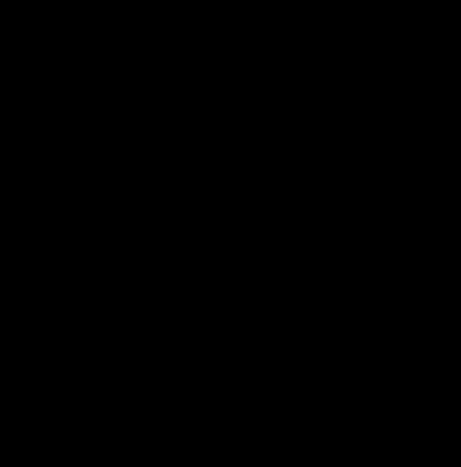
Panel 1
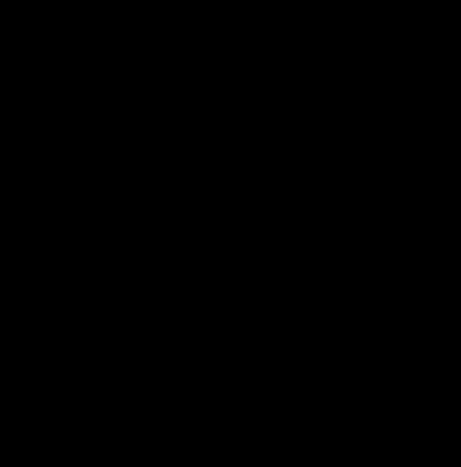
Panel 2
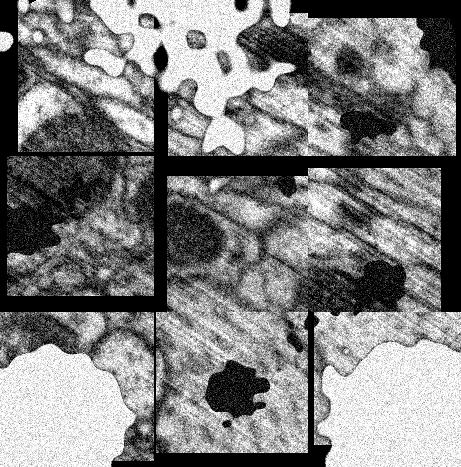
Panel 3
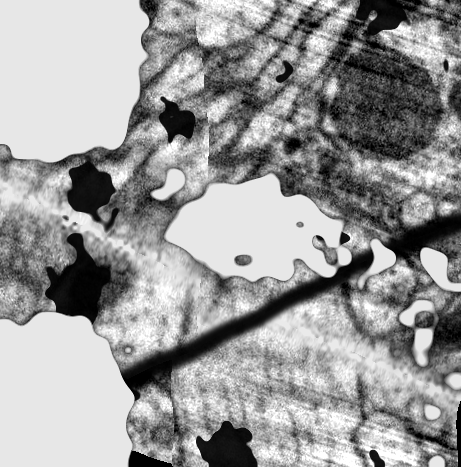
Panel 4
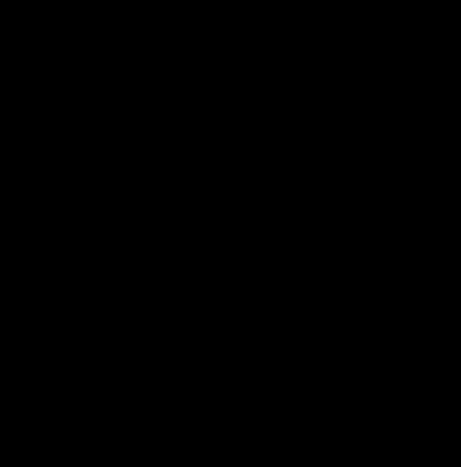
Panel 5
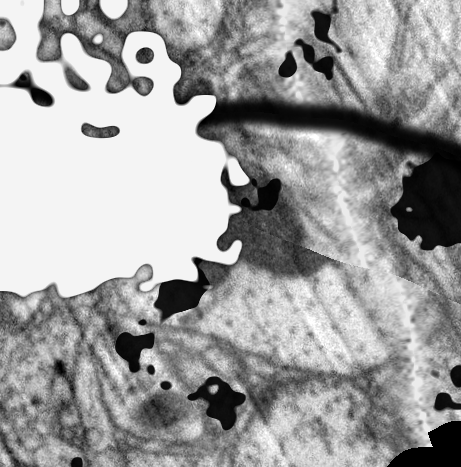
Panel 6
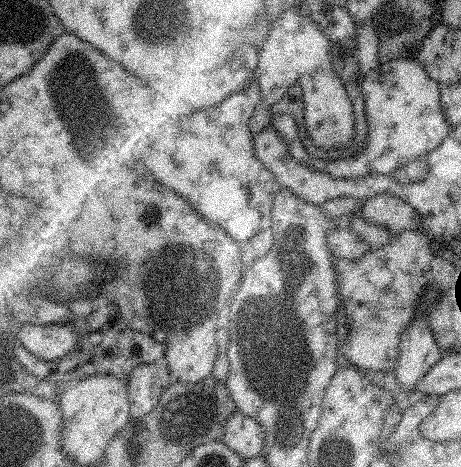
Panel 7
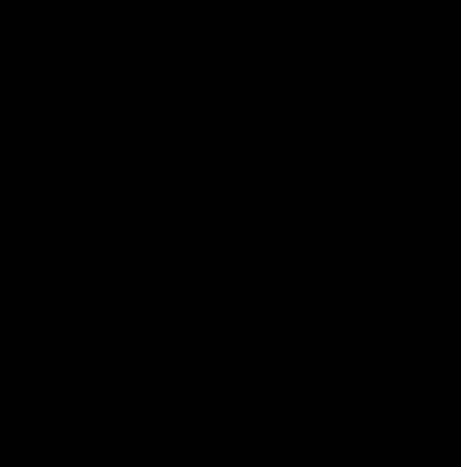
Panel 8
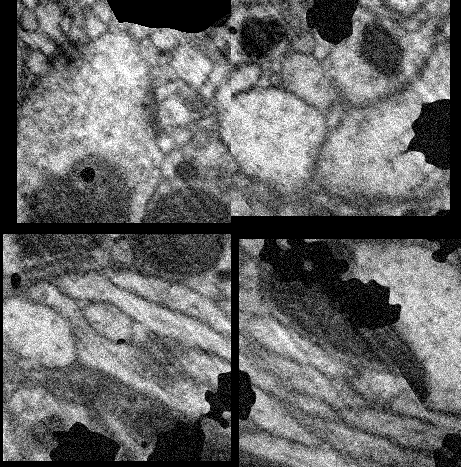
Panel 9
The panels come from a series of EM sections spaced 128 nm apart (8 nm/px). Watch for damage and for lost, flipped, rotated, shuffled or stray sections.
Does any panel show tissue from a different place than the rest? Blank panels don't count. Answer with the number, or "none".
7

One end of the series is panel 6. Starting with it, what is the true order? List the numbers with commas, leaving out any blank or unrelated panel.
6, 9, 3, 4

